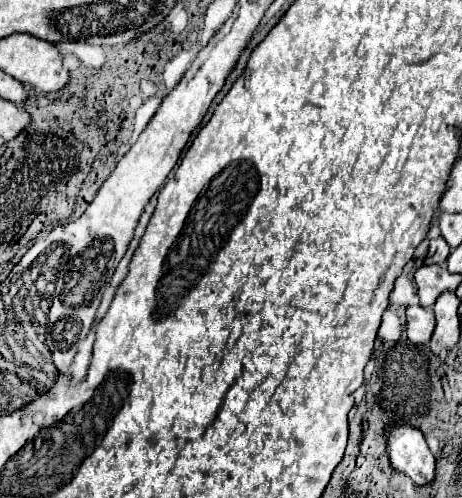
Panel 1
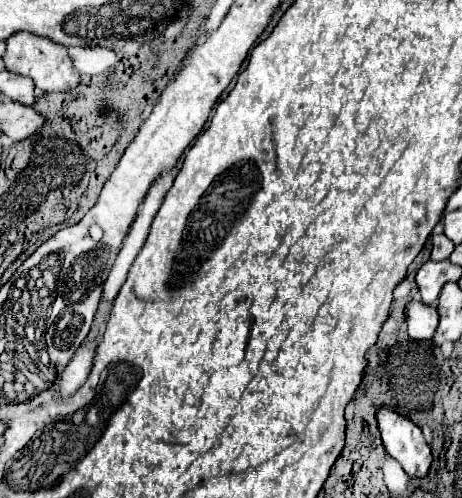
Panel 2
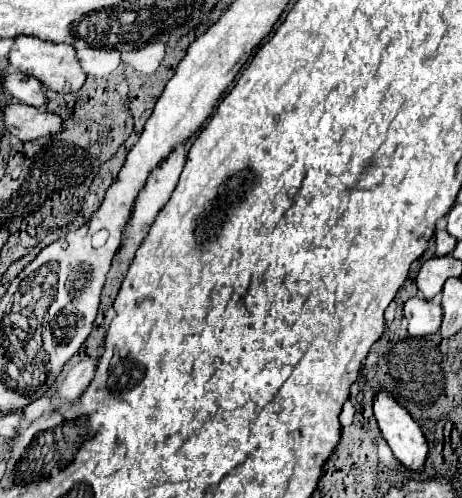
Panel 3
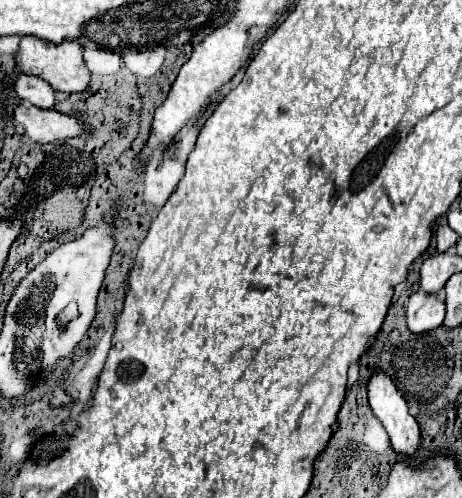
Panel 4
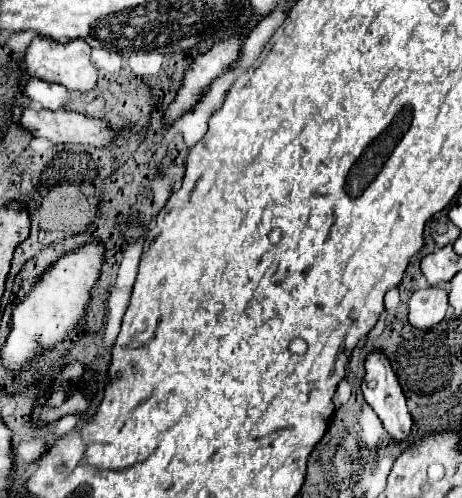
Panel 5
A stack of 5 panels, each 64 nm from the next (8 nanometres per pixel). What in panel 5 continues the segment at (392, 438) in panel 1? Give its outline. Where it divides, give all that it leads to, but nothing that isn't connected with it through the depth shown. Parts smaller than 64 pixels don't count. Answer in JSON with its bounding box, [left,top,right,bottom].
[362,352,414,442]

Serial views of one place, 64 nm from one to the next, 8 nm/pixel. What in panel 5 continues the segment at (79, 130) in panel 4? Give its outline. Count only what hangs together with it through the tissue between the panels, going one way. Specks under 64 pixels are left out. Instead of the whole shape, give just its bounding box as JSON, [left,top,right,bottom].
[20,108,114,146]

